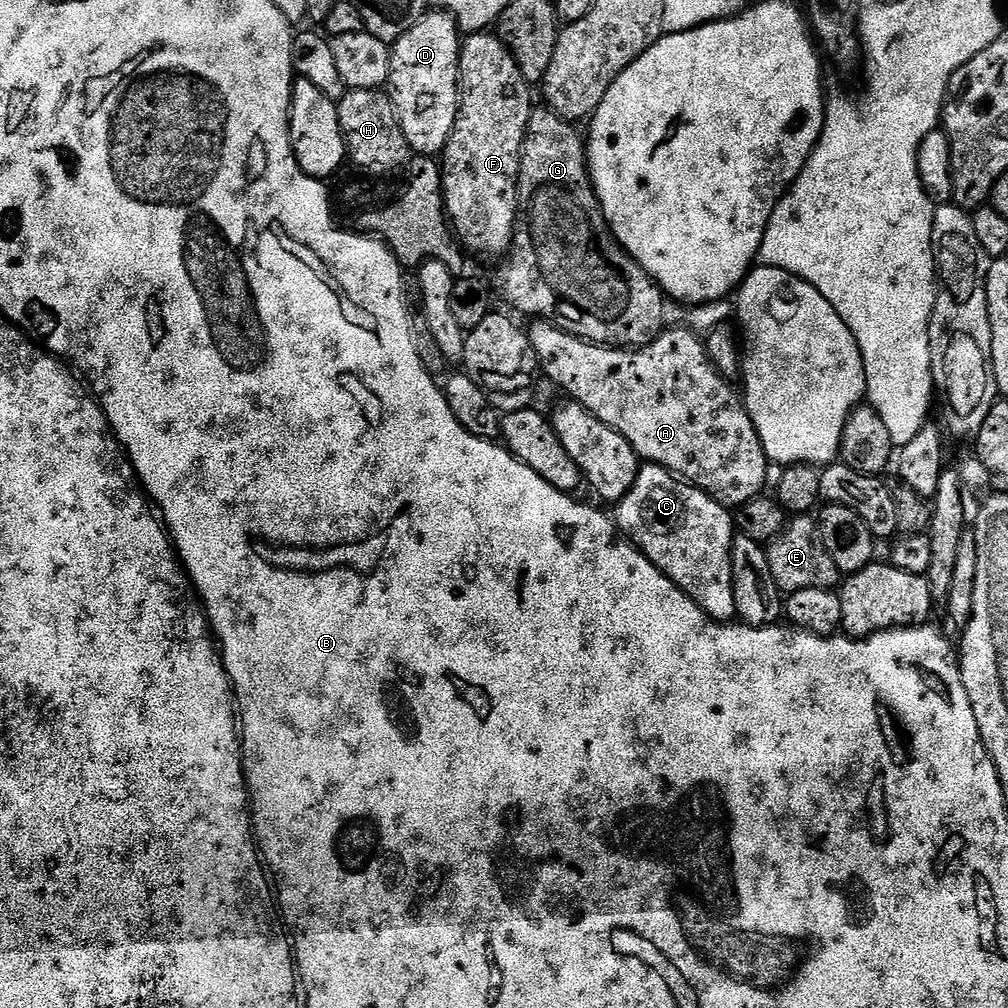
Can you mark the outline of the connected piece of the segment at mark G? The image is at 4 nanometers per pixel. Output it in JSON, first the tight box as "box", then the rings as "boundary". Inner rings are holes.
{"box":[495,106,666,348],"boundary":[[[540,106],[535,109],[532,113],[532,117],[530,118],[530,122],[528,123],[528,133],[526,134],[526,138],[524,139],[524,149],[522,150],[522,158],[520,159],[520,190],[521,193],[528,194],[528,192],[536,192],[532,196],[532,205],[527,205],[526,215],[523,217],[522,223],[517,227],[516,230],[516,239],[512,241],[512,251],[508,253],[506,259],[503,261],[504,264],[504,272],[500,272],[496,276],[495,283],[498,285],[500,283],[500,288],[504,291],[504,296],[509,300],[510,303],[513,304],[514,307],[517,308],[520,312],[525,312],[528,315],[528,318],[539,318],[541,320],[550,320],[556,327],[561,328],[562,330],[566,330],[570,334],[574,334],[575,336],[580,336],[584,340],[590,340],[593,344],[598,344],[601,346],[611,346],[614,348],[645,348],[647,344],[650,342],[654,342],[660,336],[661,332],[665,331],[666,325],[664,322],[664,306],[666,303],[666,297],[663,292],[660,291],[659,286],[654,283],[654,281],[650,278],[650,274],[646,274],[646,270],[642,270],[642,266],[638,266],[638,262],[634,262],[634,258],[630,258],[630,254],[626,249],[621,246],[617,240],[612,237],[612,232],[608,228],[608,223],[606,222],[606,218],[602,214],[602,206],[598,202],[598,198],[596,197],[596,191],[592,189],[592,176],[588,173],[588,150],[586,147],[585,137],[582,135],[581,129],[580,132],[575,123],[571,120],[564,120],[557,112],[553,112],[551,108],[547,106]]]}

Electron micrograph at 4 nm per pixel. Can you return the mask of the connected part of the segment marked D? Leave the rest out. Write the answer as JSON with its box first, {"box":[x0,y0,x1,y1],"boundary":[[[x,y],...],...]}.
{"box":[388,10,462,157],"boundary":[[[428,10],[391,45],[388,84],[406,142],[413,153],[439,157],[460,113],[460,49],[462,33],[456,19],[443,10]]]}

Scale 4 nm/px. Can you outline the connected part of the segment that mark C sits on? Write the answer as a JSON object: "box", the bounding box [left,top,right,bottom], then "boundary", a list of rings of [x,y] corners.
{"box":[614,463,738,622],"boundary":[[[645,463],[640,469],[634,486],[615,505],[614,523],[631,543],[640,549],[649,562],[666,578],[676,583],[696,605],[712,620],[732,622],[737,619],[734,600],[734,574],[732,573],[732,540],[738,535],[734,516],[710,494],[689,484],[674,472],[667,472],[662,466]]]}

